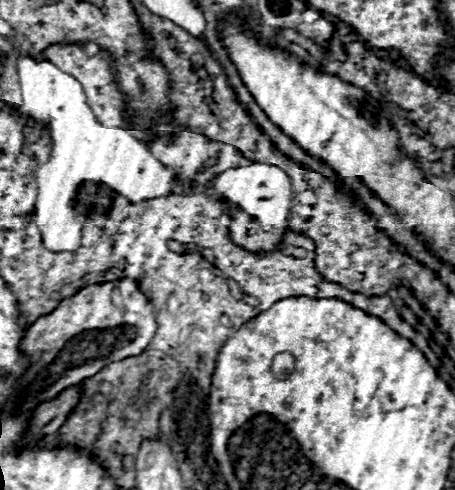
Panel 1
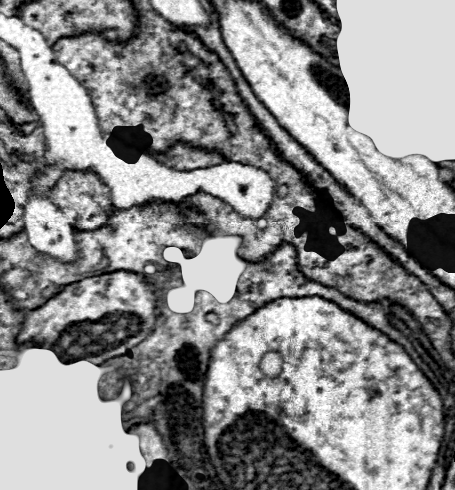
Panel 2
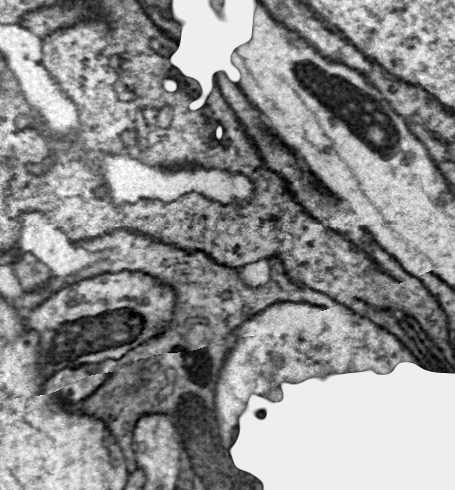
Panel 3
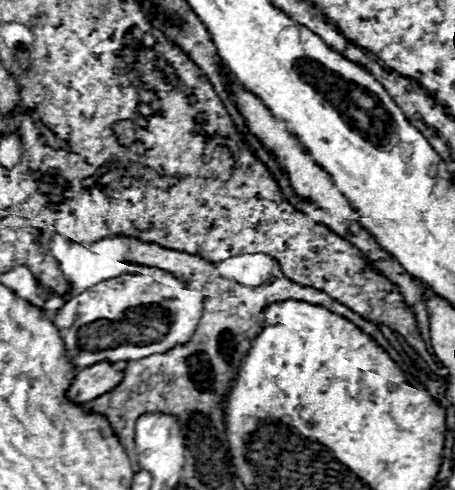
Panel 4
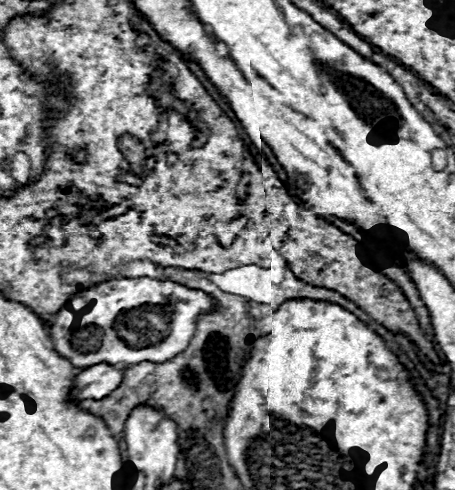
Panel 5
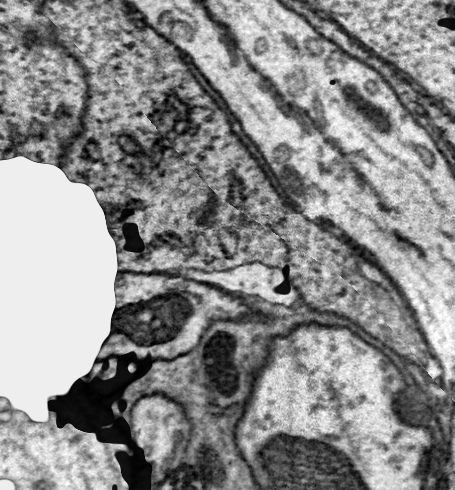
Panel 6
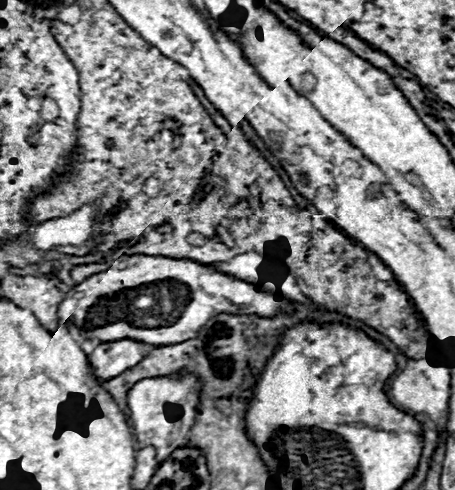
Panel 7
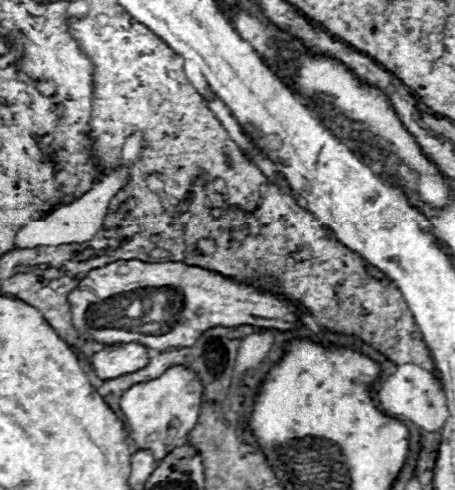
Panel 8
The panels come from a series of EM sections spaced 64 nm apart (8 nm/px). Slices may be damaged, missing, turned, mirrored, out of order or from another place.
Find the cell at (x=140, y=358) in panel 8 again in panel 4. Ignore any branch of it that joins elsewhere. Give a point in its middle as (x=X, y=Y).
(x=92, y=383)

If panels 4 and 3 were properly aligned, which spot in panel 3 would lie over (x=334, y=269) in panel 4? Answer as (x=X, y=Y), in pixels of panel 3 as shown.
(x=337, y=276)

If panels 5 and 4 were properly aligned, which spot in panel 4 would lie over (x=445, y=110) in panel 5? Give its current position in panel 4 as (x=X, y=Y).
(x=435, y=116)

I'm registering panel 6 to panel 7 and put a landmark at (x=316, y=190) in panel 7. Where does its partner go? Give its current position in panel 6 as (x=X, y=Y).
(x=303, y=189)

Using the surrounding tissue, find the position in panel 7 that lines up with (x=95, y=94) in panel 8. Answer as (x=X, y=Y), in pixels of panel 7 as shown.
(x=89, y=101)

